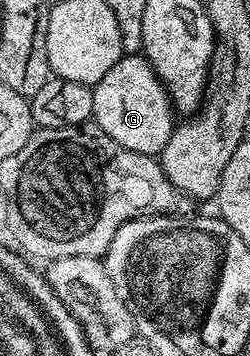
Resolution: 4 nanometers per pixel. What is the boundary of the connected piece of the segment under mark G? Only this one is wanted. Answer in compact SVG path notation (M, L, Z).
M123 55L93 86L93 91L93 120L98 121L97 128L101 132L107 133L128 151L161 154L164 143L168 143L175 129L176 113L166 95L166 88L145 56Z

